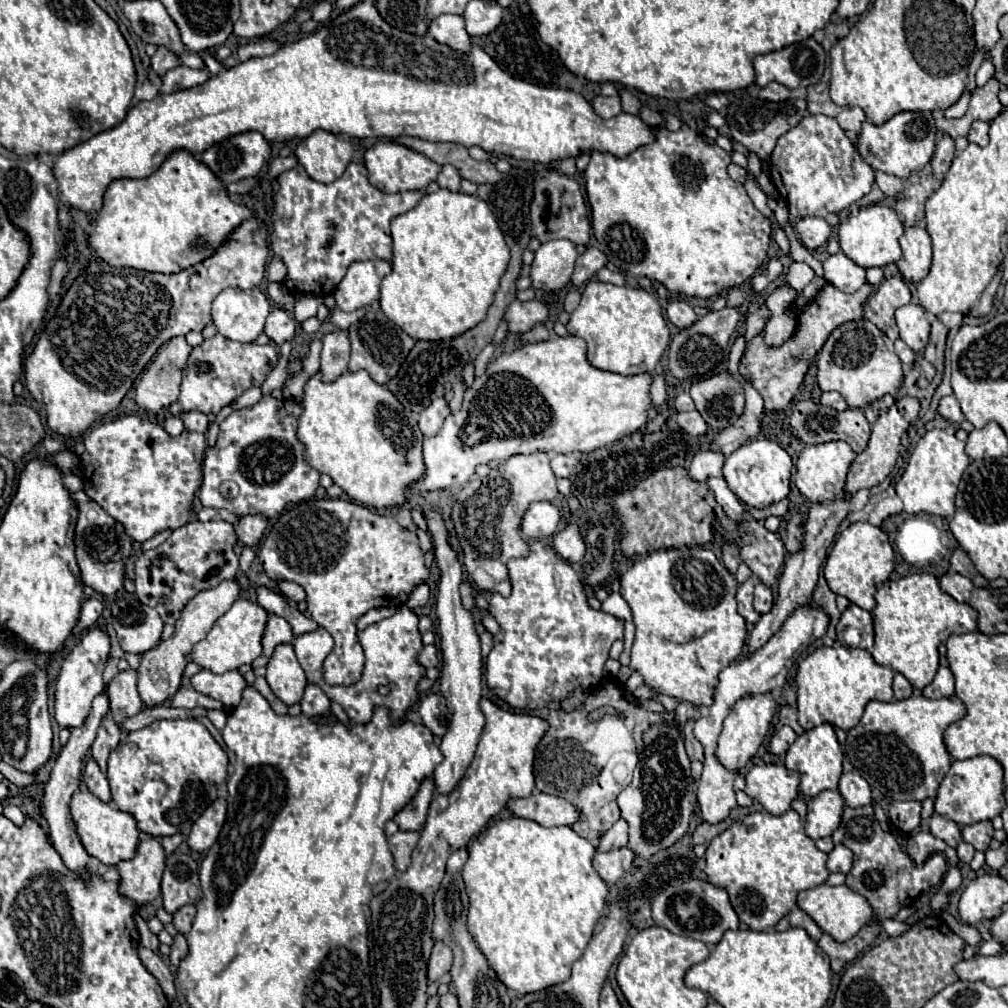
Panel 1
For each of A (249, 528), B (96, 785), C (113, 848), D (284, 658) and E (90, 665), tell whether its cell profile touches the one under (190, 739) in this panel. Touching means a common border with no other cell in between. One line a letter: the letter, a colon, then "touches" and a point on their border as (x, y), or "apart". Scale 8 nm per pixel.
A: apart
B: touches (108, 785)
C: touches (131, 816)
D: apart
E: apart

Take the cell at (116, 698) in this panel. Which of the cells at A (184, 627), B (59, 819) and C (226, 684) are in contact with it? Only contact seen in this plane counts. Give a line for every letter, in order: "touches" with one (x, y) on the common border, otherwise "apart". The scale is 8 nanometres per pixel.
A: touches (137, 689)
B: touches (108, 701)
C: apart

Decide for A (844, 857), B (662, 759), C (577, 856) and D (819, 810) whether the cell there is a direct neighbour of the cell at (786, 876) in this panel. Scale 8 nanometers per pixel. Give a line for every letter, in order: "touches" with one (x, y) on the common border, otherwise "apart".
A: touches (825, 864)
B: apart
C: apart
D: touches (805, 831)

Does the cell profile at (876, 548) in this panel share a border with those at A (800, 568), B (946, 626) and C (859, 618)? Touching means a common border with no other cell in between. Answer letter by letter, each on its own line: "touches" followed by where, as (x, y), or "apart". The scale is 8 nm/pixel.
A: touches (835, 537)
B: touches (875, 593)
C: touches (861, 607)

